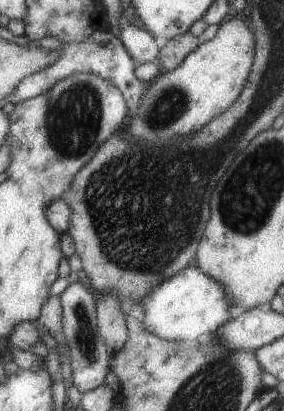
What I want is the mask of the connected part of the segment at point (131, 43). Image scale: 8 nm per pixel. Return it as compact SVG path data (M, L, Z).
M124 17L120 19L120 27L121 35L119 37L122 39L122 44L136 63L139 65L152 63L159 57L162 49L161 42L152 36L148 29L138 29Z

